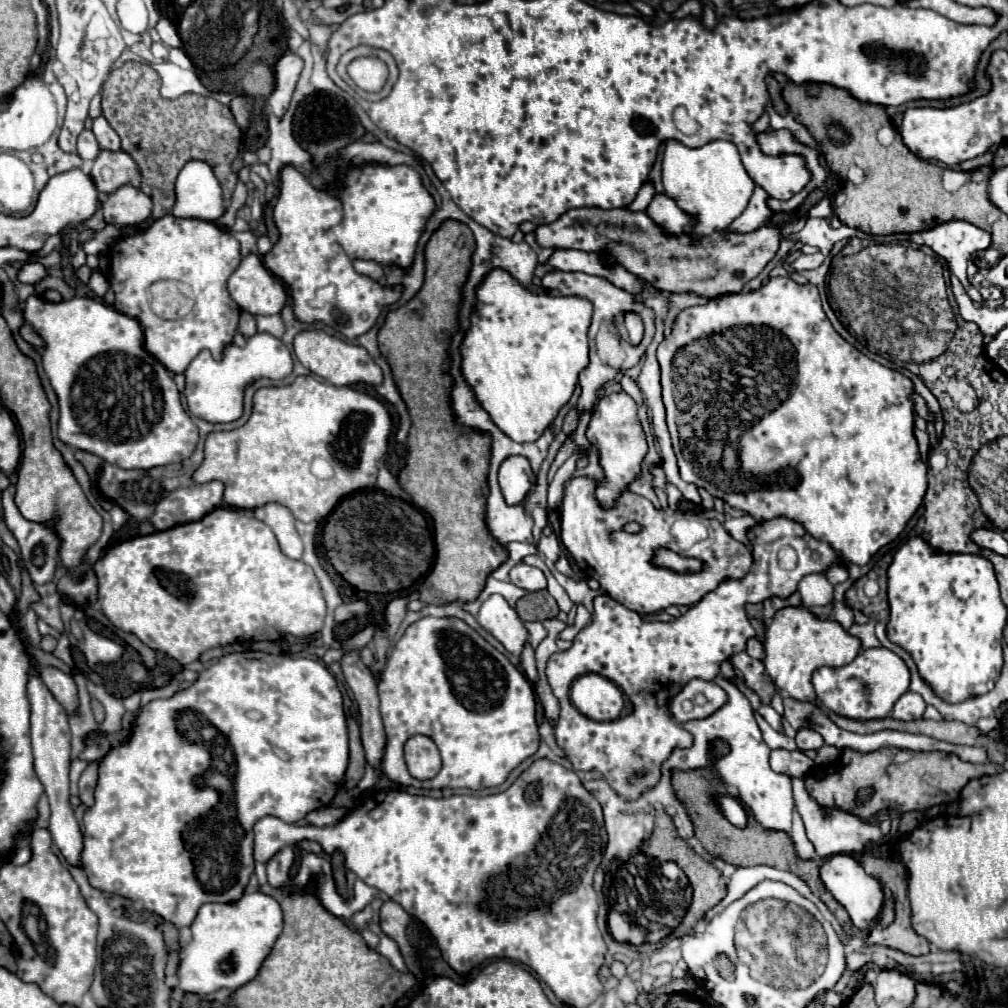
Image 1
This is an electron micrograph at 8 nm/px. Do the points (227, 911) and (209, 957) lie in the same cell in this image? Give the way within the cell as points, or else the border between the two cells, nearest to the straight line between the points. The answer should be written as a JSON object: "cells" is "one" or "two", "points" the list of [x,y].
{"cells":"one","points":[[214,951]]}

